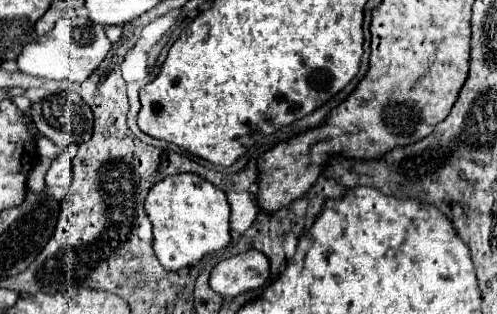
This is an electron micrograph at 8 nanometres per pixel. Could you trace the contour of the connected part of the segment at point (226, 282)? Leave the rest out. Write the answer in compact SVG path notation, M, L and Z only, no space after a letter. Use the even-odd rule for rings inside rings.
M248 250L220 260L210 272L210 288L228 298L264 286L268 280L268 258L258 250Z

